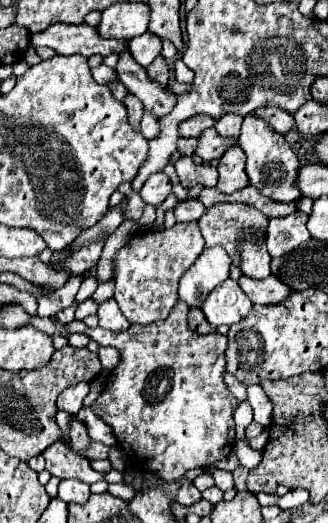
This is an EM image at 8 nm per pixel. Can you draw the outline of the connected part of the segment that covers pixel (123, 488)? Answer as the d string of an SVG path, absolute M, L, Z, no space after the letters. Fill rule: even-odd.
M109 484L108 492L114 496L124 499L125 501L130 501L135 496L135 490L130 484Z

